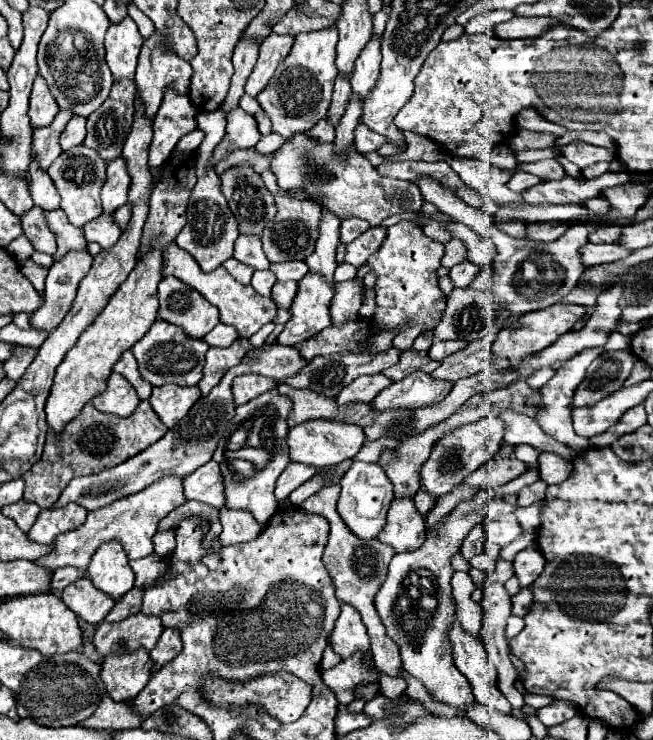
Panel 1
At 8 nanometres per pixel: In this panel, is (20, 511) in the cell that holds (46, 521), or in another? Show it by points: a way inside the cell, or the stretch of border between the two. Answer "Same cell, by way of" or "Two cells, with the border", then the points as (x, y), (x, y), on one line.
Two cells, with the border (28, 533), (42, 509)

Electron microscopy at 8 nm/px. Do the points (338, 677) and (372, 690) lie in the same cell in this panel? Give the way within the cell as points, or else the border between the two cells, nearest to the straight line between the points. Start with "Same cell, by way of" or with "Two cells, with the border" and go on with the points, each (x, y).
Two cells, with the border (355, 698), (354, 689), (359, 684), (378, 681)

